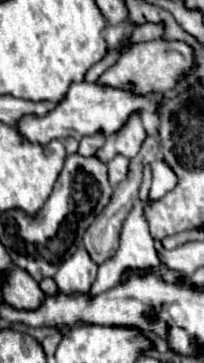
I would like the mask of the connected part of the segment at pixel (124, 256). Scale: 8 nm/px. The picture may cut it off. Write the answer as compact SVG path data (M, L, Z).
M138 200L132 208L132 212L128 214L124 226L122 226L122 234L120 234L120 246L118 246L118 252L114 254L112 260L106 260L104 264L100 264L98 268L98 278L96 278L96 284L92 284L90 292L92 294L100 294L100 292L106 292L108 288L112 288L116 284L116 280L122 276L124 270L144 270L144 272L154 272L156 276L168 276L168 266L164 266L158 256L156 256L156 250L154 250L154 240L150 236L150 230L148 230L148 220L146 220L146 200Z

